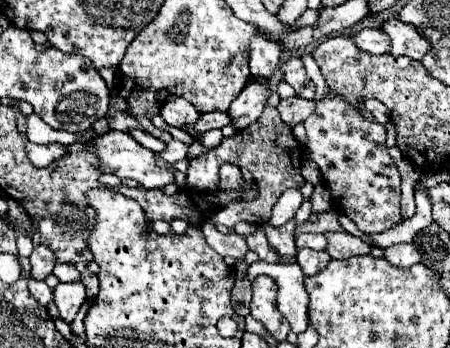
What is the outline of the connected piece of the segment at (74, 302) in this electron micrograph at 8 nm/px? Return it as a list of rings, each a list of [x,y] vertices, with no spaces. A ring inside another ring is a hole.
[[[77,280],[77,282],[71,282],[71,284],[59,284],[55,288],[55,304],[57,304],[57,310],[59,310],[59,316],[71,324],[79,306],[85,302],[85,286]]]

